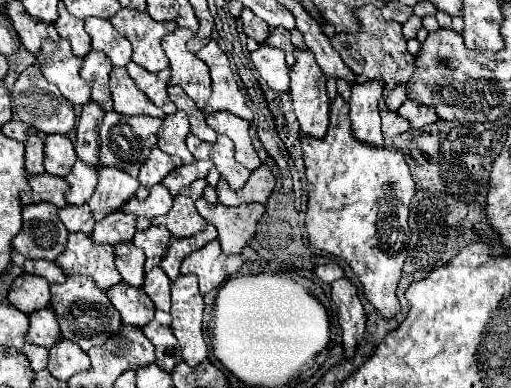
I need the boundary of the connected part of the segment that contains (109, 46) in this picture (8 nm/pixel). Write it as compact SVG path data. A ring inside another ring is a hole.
M89 17L85 19L85 31L93 41L93 49L103 51L113 67L125 67L131 61L131 45L121 37L107 19Z

